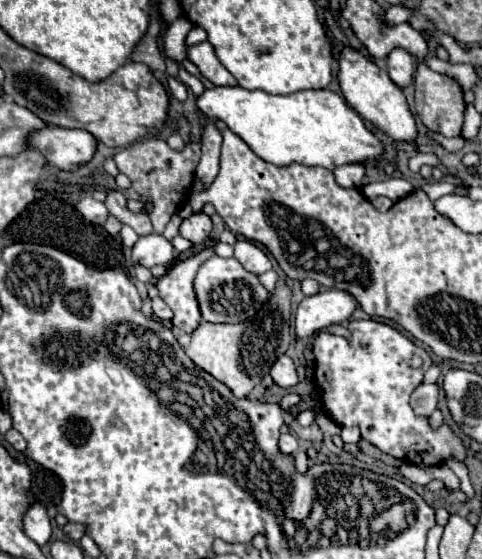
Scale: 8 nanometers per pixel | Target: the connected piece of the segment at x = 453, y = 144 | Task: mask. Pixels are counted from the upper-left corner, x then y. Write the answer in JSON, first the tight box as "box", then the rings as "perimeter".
{"box":[431,134,465,152],"perimeter":[[[431,134],[435,140],[439,140],[439,144],[445,148],[445,150],[449,150],[449,152],[457,152],[459,148],[463,148],[463,142],[465,142],[465,138],[463,136],[457,136],[457,138],[443,138],[443,136],[439,136],[439,134]]]}

